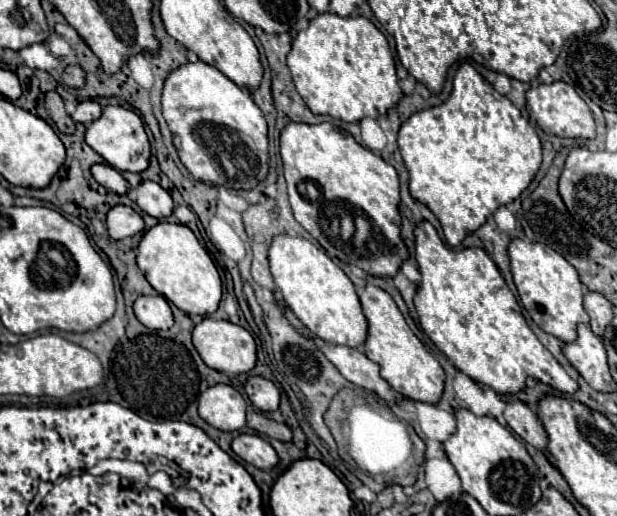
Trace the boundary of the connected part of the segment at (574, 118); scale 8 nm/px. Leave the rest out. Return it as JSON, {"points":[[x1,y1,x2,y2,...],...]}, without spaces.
{"points":[[565,82,539,84,527,90,527,112,529,112,529,120,535,126,539,126,545,134,555,134,561,138,595,138,595,122,589,106]]}

